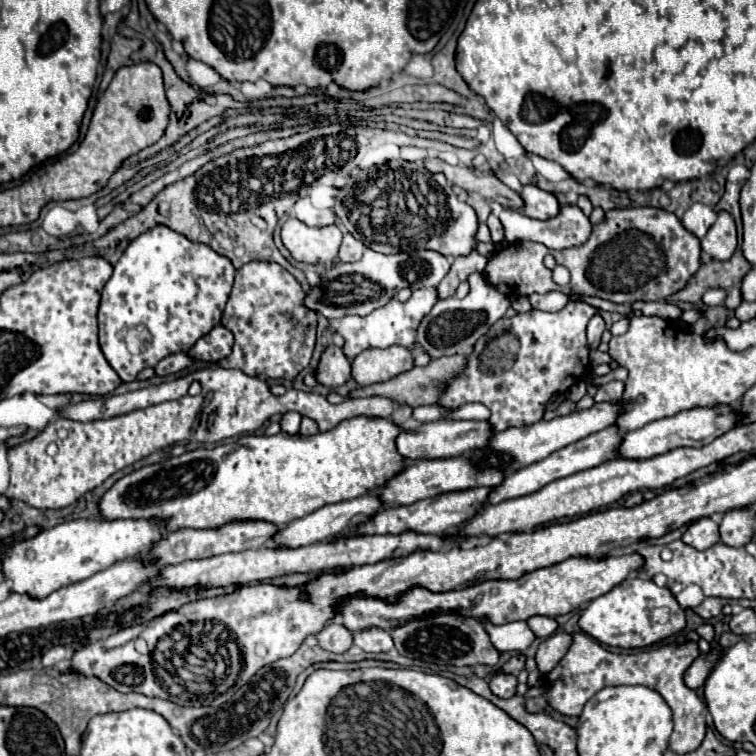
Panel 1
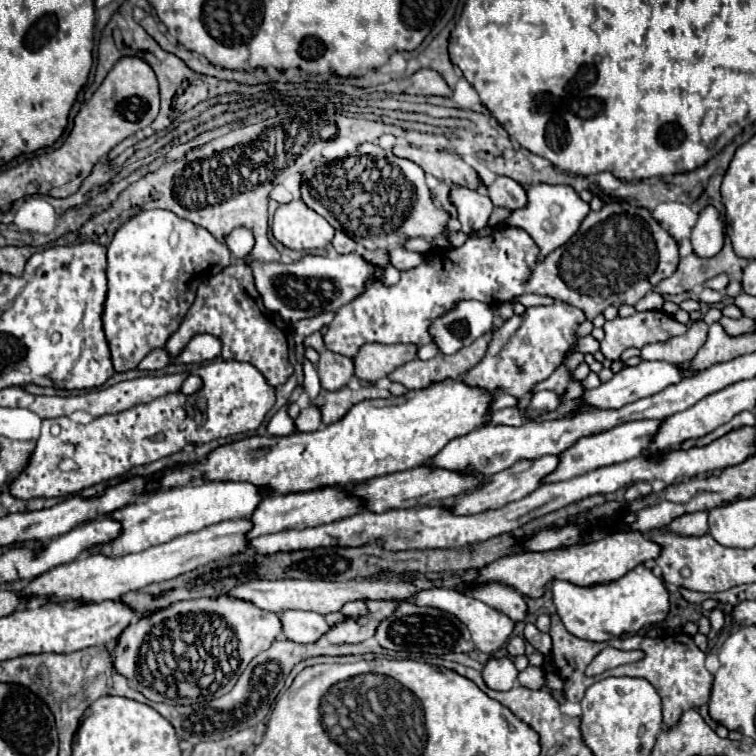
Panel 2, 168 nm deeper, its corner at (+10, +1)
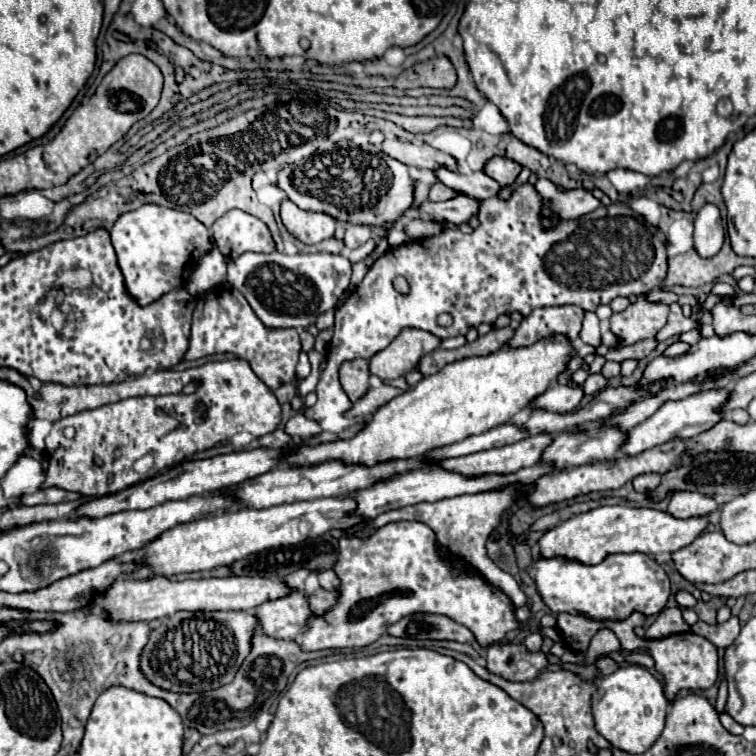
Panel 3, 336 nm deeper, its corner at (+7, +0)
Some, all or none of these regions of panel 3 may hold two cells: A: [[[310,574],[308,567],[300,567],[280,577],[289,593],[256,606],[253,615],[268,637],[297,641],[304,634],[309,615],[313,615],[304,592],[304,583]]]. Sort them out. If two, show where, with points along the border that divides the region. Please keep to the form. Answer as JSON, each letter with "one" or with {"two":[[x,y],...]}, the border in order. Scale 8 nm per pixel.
{"A":"one"}

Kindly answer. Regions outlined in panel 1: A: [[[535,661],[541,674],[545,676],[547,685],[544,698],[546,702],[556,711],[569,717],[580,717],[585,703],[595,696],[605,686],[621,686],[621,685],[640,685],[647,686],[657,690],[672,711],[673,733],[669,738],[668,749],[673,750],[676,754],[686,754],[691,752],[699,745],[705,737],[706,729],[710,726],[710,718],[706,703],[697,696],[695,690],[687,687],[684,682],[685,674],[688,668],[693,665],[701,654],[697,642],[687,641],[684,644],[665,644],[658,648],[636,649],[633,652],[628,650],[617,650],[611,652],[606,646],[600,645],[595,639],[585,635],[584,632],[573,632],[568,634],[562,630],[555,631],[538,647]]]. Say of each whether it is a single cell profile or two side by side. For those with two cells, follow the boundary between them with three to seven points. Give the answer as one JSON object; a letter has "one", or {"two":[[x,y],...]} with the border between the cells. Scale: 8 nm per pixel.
{"A":{"two":[[571,635],[568,648],[545,677]]}}

